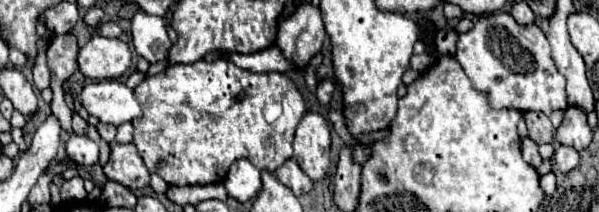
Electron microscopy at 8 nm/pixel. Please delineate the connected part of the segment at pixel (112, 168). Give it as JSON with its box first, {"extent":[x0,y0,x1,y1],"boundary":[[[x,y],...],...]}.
{"extent":[104,143,150,191],"boundary":[[[112,143],[112,153],[104,165],[104,175],[132,191],[146,187],[150,181],[150,173],[134,143]]]}

